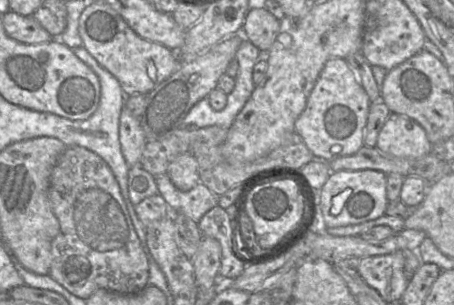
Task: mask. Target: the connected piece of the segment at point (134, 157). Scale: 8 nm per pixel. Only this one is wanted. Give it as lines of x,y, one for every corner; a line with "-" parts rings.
125,107
120,114
119,141
122,154
129,167
139,165
147,141
140,118
133,117

